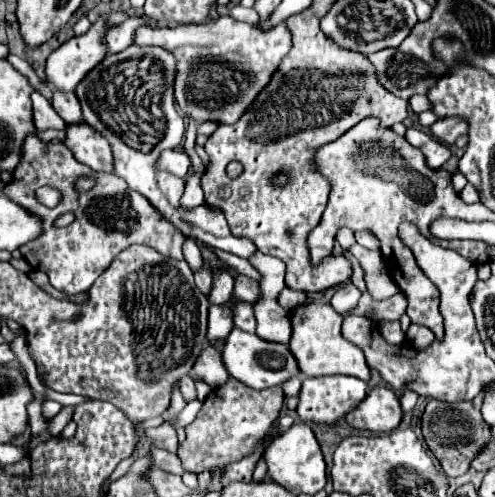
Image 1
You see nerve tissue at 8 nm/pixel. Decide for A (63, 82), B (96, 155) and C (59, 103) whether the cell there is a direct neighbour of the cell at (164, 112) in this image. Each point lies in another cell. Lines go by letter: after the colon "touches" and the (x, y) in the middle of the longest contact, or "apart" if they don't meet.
A: touches (88, 72)
B: touches (107, 142)
C: touches (80, 105)

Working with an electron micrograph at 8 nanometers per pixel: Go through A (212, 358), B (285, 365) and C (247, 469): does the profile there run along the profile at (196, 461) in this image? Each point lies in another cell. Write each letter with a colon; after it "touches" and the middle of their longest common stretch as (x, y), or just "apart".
A: touches (222, 384)
B: touches (251, 387)
C: touches (244, 456)

